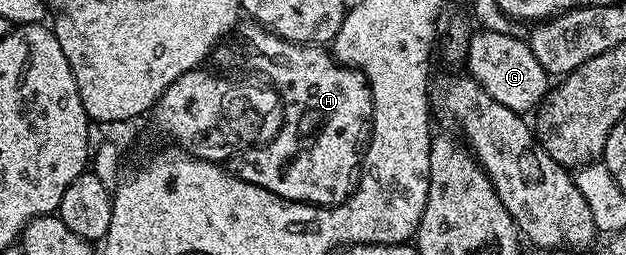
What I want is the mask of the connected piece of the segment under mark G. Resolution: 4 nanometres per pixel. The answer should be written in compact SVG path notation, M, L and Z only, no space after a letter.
M481 29L468 42L467 71L488 94L502 106L526 114L539 107L550 90L550 74L545 70L527 41L513 33L498 33Z

